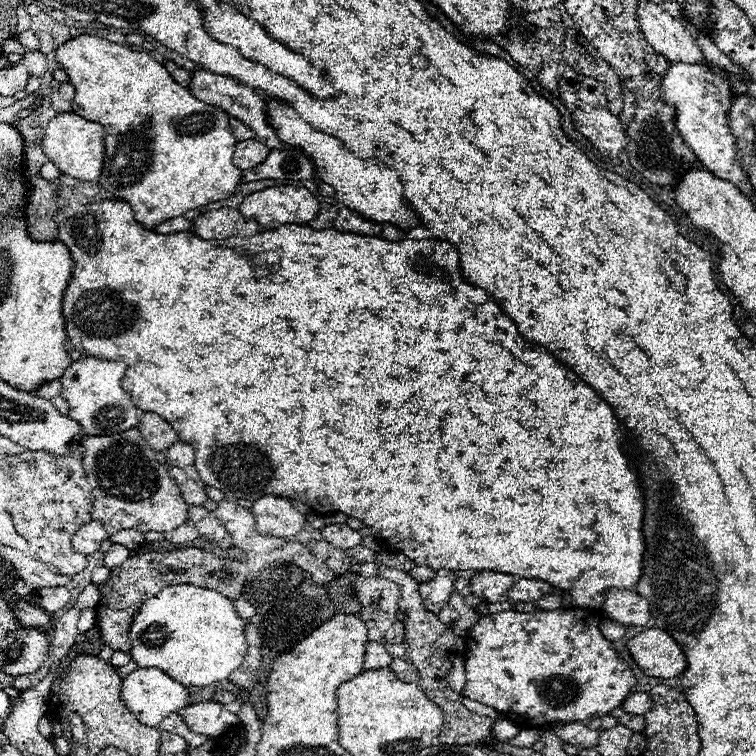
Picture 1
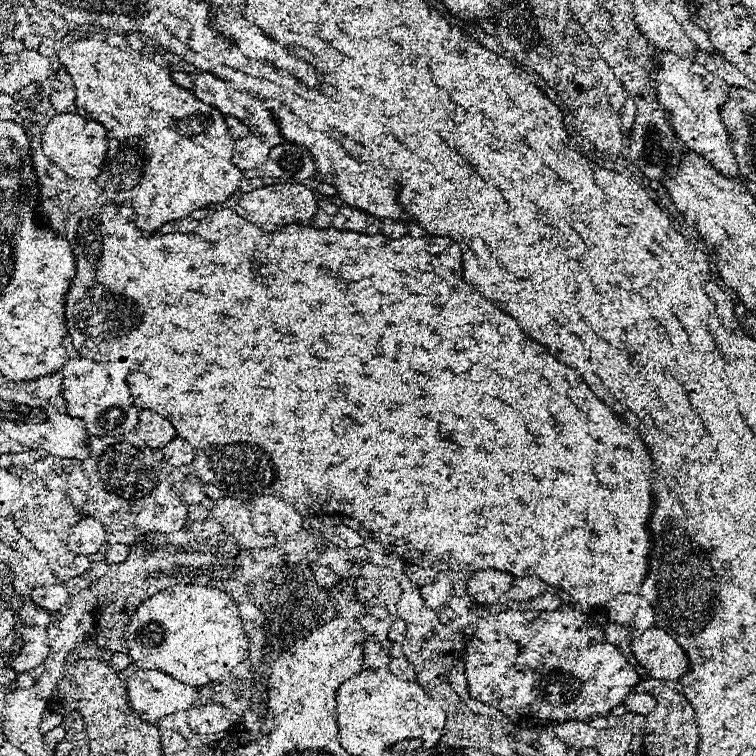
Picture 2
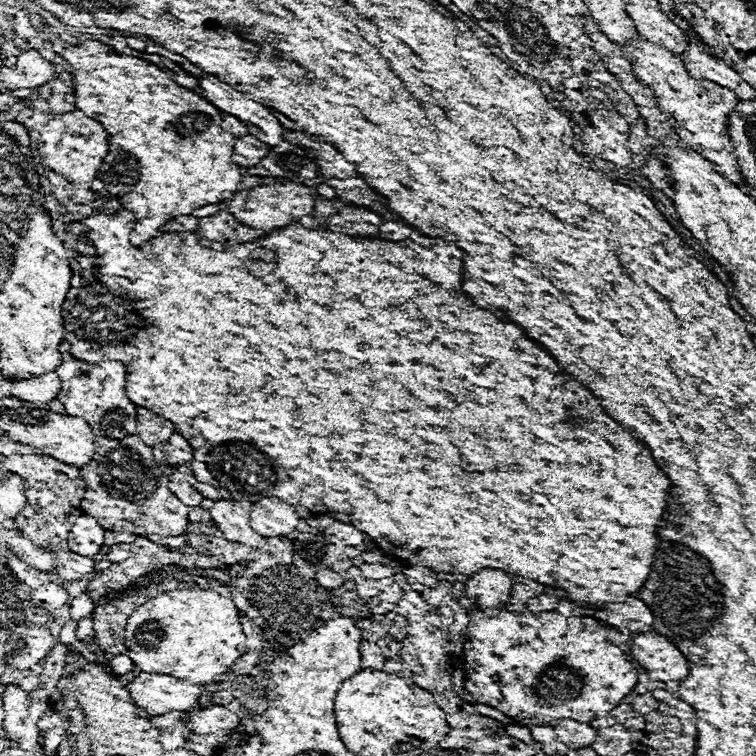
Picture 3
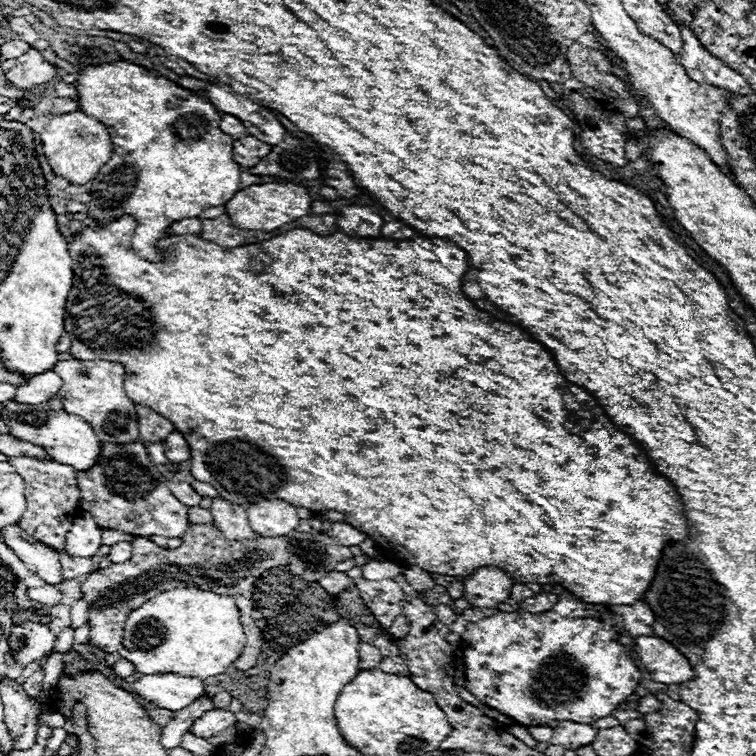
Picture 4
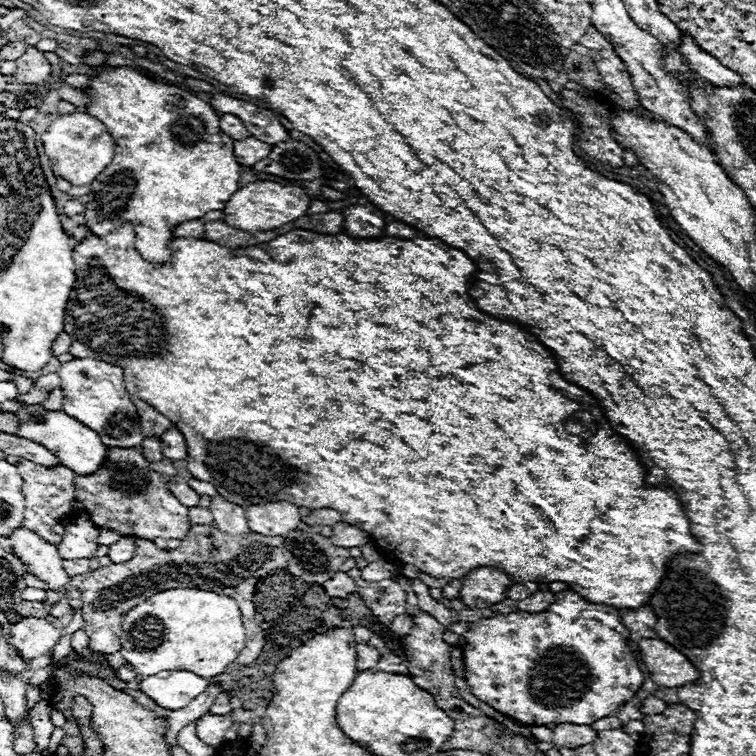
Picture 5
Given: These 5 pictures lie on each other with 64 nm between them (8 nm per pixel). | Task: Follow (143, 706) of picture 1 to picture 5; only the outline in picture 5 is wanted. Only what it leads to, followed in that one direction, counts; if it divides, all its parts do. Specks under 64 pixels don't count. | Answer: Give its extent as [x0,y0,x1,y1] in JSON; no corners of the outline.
[138,670,208,710]

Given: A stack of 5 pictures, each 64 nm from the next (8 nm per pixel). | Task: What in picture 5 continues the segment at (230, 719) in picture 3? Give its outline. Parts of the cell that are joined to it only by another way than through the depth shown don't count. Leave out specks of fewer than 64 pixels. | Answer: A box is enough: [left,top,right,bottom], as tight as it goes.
[196,714,232,746]

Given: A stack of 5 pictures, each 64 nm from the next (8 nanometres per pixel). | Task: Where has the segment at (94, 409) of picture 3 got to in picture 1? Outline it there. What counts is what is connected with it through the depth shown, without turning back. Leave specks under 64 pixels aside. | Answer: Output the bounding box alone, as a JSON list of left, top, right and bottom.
[60,356,138,436]

